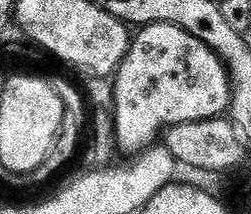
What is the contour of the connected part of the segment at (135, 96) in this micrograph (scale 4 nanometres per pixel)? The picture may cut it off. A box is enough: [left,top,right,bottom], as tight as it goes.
[111,23,231,157]

